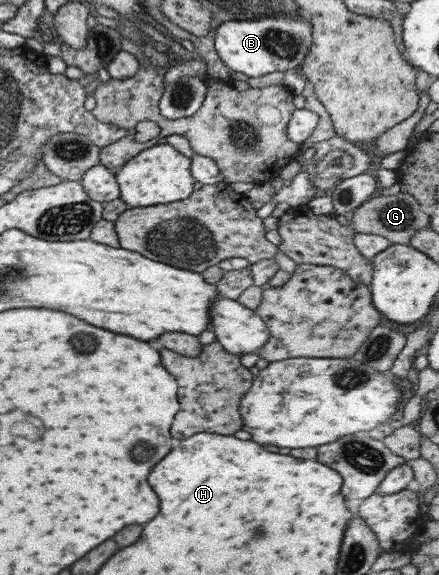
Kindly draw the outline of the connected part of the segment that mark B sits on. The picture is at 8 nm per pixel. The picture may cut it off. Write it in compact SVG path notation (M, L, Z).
M273 16L251 21L225 21L217 26L214 50L231 72L261 77L274 71L287 72L299 67L312 42L311 24L305 16Z

